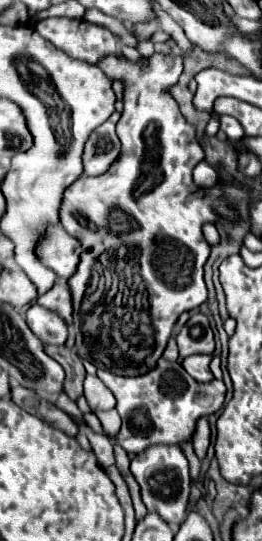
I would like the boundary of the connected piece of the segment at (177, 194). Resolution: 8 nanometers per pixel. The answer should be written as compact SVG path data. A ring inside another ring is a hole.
M159 52L141 62L131 62L125 56L107 56L99 60L99 68L111 80L121 80L125 84L123 114L117 122L121 154L105 174L93 178L83 176L63 192L59 208L61 224L83 246L77 272L67 280L75 308L73 328L77 332L77 352L81 358L115 374L141 376L155 368L177 318L187 310L199 308L207 300L203 264L209 258L209 244L201 232L203 222L217 220L217 214L233 218L235 210L225 206L219 184L215 188L195 188L191 172L201 162L201 146L195 140L195 128L187 124L169 92L183 72L183 58ZM91 282L95 282L95 298L89 298Z

